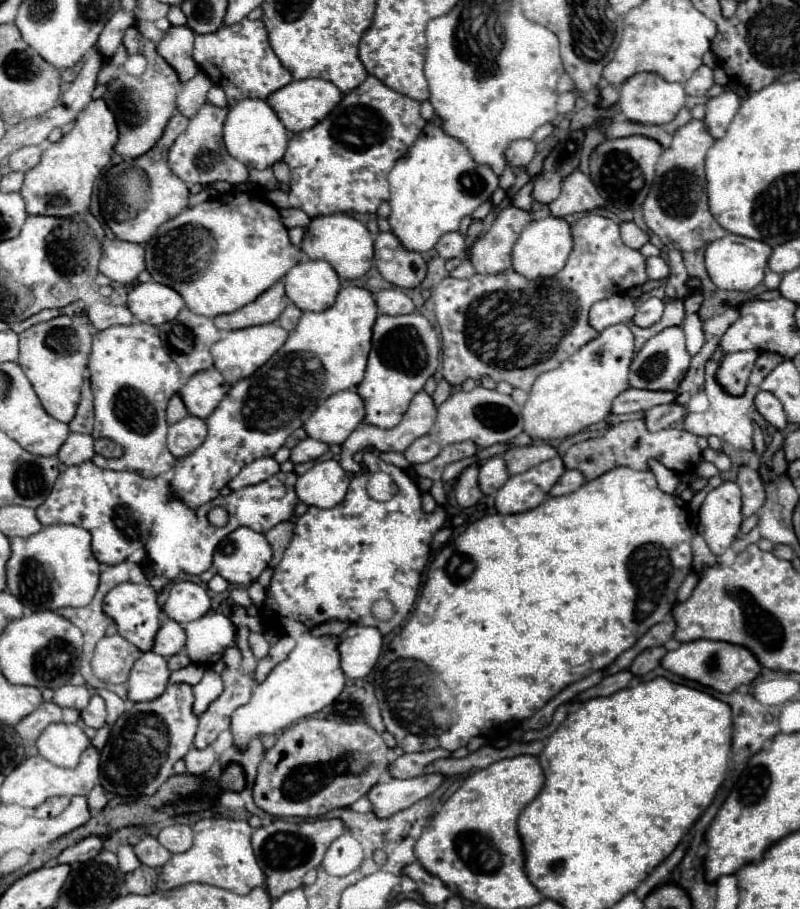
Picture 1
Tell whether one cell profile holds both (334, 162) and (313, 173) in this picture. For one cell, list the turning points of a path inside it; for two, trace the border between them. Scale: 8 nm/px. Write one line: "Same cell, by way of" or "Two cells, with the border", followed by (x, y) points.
Same cell, by way of (323, 167)

